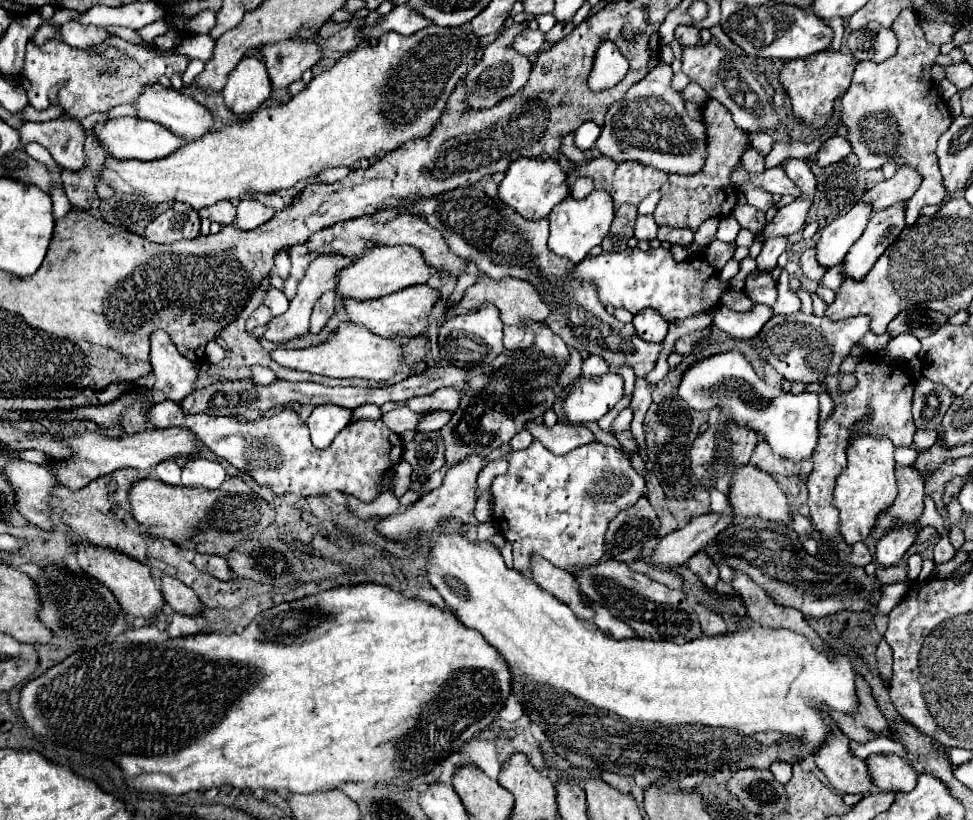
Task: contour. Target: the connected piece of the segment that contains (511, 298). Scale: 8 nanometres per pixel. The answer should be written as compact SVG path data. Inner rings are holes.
M487 276L479 278L463 296L463 300L455 306L455 314L465 314L467 312L475 312L479 306L483 304L495 304L501 312L501 322L505 326L527 326L527 322L543 322L549 314L551 308L543 302L543 296L533 288L533 284L525 282L525 280L517 280L517 278L505 278L505 280L489 280Z

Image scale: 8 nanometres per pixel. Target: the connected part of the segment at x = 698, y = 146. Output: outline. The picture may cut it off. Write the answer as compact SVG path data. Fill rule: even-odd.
M659 64L643 80L627 90L627 94L613 102L605 114L601 136L597 138L597 150L615 160L637 160L645 166L667 174L693 174L701 170L705 162L705 126L689 118L685 110L685 98L671 88L673 70L667 64Z

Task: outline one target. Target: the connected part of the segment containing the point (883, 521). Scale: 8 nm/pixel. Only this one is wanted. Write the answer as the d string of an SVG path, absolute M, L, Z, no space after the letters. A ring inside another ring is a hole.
M895 466L895 476L899 496L877 516L877 524L873 528L877 538L907 524L919 526L919 518L923 514L923 478L919 472L911 466Z

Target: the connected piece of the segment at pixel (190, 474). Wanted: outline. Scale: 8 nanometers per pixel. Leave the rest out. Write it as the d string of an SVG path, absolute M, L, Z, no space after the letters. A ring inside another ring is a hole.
M191 458L183 466L181 484L187 486L187 488L203 486L203 488L215 490L215 488L221 486L225 476L227 474L225 474L225 470L219 462L211 462L211 460L205 460L205 458Z

